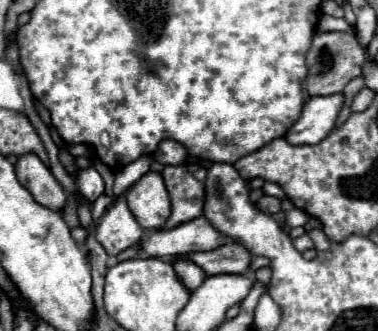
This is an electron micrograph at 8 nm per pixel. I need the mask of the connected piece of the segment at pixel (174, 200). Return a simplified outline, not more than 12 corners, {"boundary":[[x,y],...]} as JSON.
{"boundary":[[185,164],[165,166],[171,216],[163,230],[199,218],[203,182]]}

